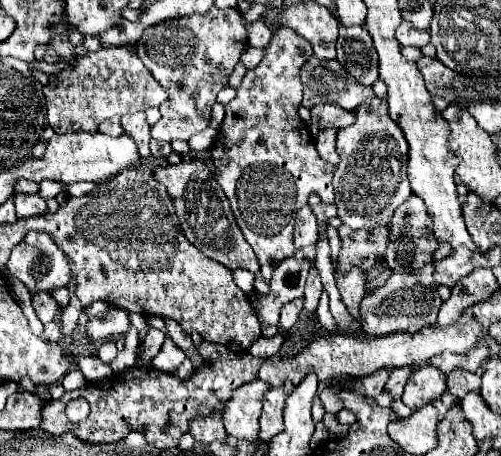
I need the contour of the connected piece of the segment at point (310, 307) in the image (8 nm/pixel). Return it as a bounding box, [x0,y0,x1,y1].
[305,267,323,313]

